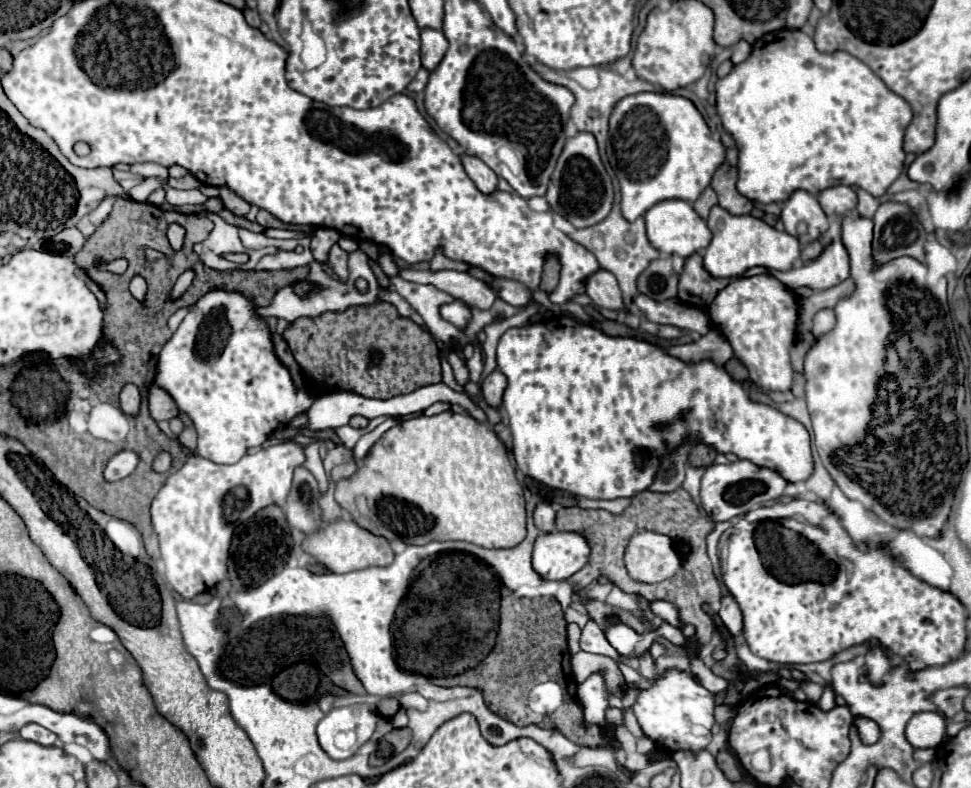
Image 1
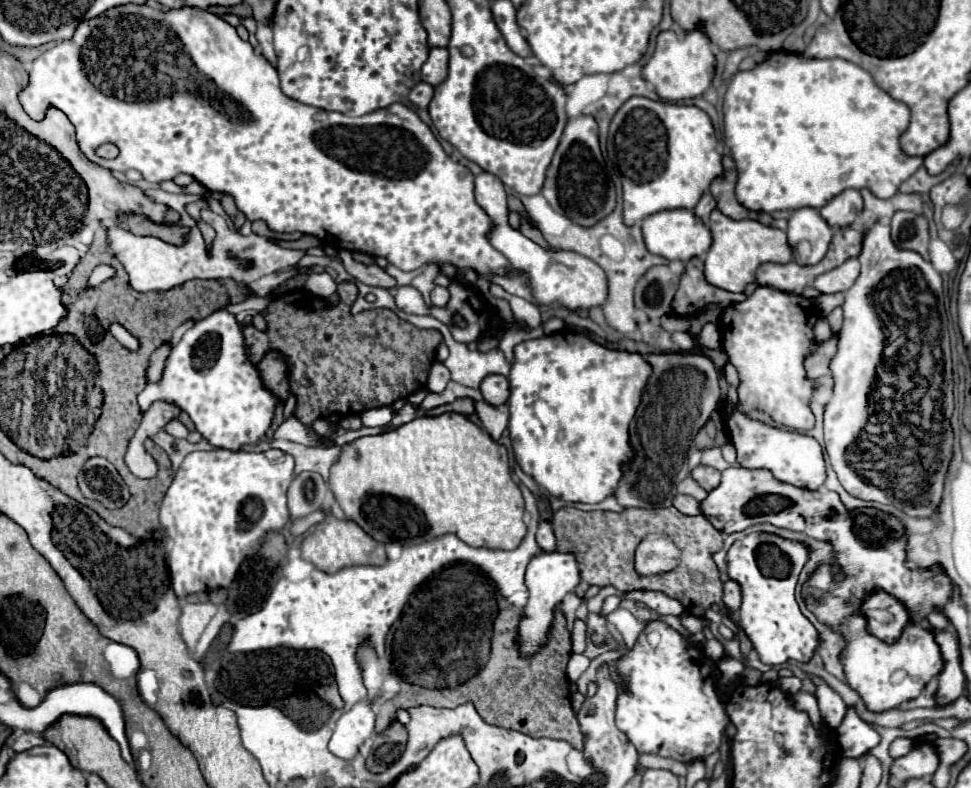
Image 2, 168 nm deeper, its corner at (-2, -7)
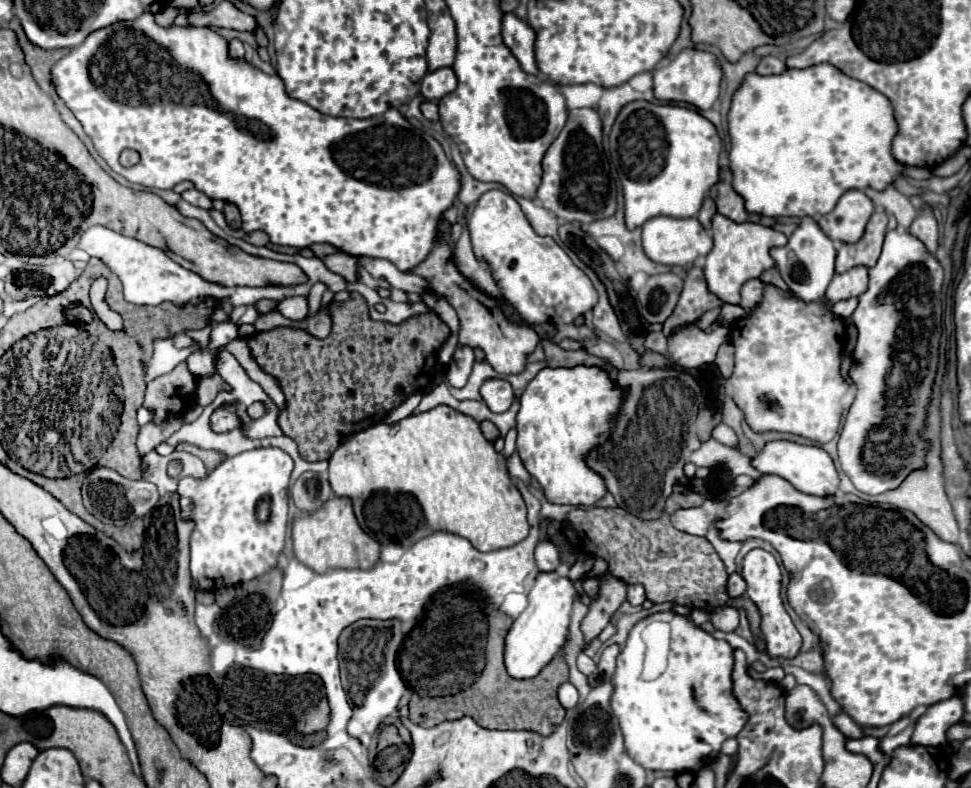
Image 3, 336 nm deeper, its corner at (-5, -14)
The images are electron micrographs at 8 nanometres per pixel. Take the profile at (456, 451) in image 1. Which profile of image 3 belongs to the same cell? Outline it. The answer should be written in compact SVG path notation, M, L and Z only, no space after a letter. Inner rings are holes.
M438 406L434 410L428 410L428 412L422 412L422 414L416 414L416 416L408 416L408 418L404 418L404 420L392 424L392 426L374 424L374 426L362 430L362 432L352 434L352 438L348 442L340 444L336 448L336 452L332 454L328 474L330 474L330 486L332 486L334 494L352 500L352 508L354 508L354 516L356 516L358 524L362 526L362 530L366 534L370 534L380 544L396 542L396 544L408 548L408 546L414 546L418 540L422 540L422 538L426 538L434 532L450 532L450 534L458 534L458 536L470 540L470 544L474 544L474 548L478 548L480 552L490 552L490 550L500 550L500 548L514 546L514 544L522 542L528 536L526 504L522 500L522 494L512 486L512 480L510 480L508 470L506 470L504 456L498 454L494 450L494 446L484 438L484 434L480 432L480 424L474 418L470 418L466 414L460 414L460 412L456 412L448 406Z

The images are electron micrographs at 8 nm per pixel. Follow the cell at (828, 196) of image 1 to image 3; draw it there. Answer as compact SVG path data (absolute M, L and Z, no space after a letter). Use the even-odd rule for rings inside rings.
M850 190L838 200L836 208L830 214L820 218L818 224L832 240L858 242L872 212L874 206L870 198L862 190Z

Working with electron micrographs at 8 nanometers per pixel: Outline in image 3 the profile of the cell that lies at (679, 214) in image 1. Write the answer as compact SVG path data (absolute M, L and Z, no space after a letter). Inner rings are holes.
M656 216L642 226L642 246L646 256L658 264L666 266L686 266L692 264L696 258L706 256L712 248L712 236L698 224L696 218L670 218L670 216Z

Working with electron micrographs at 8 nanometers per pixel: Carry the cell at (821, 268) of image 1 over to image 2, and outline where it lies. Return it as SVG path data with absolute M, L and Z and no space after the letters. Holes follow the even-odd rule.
M847 259L843 265L819 275L813 281L813 287L821 293L839 293L839 291L847 291L857 277L859 277L859 261Z

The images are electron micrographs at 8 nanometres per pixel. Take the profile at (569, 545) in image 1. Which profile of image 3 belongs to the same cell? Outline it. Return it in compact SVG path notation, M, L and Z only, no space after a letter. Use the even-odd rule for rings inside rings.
M538 572L528 592L528 606L514 620L506 636L504 664L512 678L520 678L520 680L534 678L562 650L568 636L572 602L576 596L578 592L570 578L558 576L556 572Z

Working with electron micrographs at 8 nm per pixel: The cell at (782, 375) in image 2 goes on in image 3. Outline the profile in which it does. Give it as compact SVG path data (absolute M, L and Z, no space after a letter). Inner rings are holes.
M766 284L764 288L764 300L758 304L758 312L752 312L750 316L746 316L744 320L740 320L736 326L732 324L732 332L730 332L730 340L736 348L736 368L732 372L732 378L730 378L730 384L732 384L732 398L736 402L736 406L744 412L746 416L746 422L750 424L750 428L754 432L766 432L766 430L776 430L776 432L790 432L790 434L798 434L798 436L804 436L808 440L814 440L814 442L830 442L836 432L838 432L838 426L840 426L840 414L842 414L842 404L840 404L840 398L846 394L848 390L848 384L842 380L840 376L840 350L842 350L842 336L844 336L844 322L838 320L832 312L830 312L830 304L826 302L804 302L800 298L796 298L792 292L782 292L780 288L776 286L770 286Z

